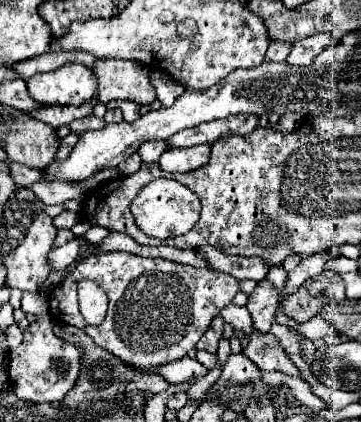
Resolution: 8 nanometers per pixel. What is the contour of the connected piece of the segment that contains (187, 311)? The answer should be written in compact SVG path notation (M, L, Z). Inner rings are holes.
M111 251L111 253L99 253L91 255L85 261L81 261L65 279L63 283L51 293L49 297L49 311L75 327L81 327L99 347L111 351L115 357L119 357L125 363L131 363L137 369L153 369L165 363L171 363L175 359L183 359L201 339L201 335L209 329L211 321L221 313L223 307L227 307L233 297L239 291L239 281L235 277L229 277L227 273L213 273L211 269L197 269L189 265L179 265L167 259L143 259L133 253L125 251ZM85 279L95 281L109 297L109 311L107 319L91 327L83 321L77 305L77 285Z

